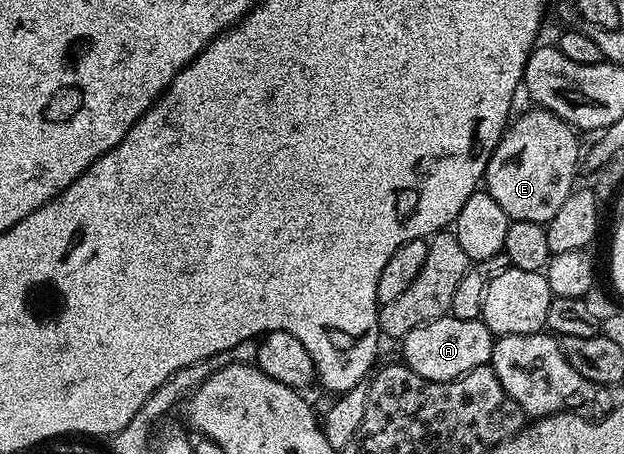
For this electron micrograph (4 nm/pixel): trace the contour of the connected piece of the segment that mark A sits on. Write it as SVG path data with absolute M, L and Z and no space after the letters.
M450 315L438 317L421 327L413 327L401 338L403 357L408 369L430 381L455 381L469 371L488 364L496 338L481 319L457 319Z

